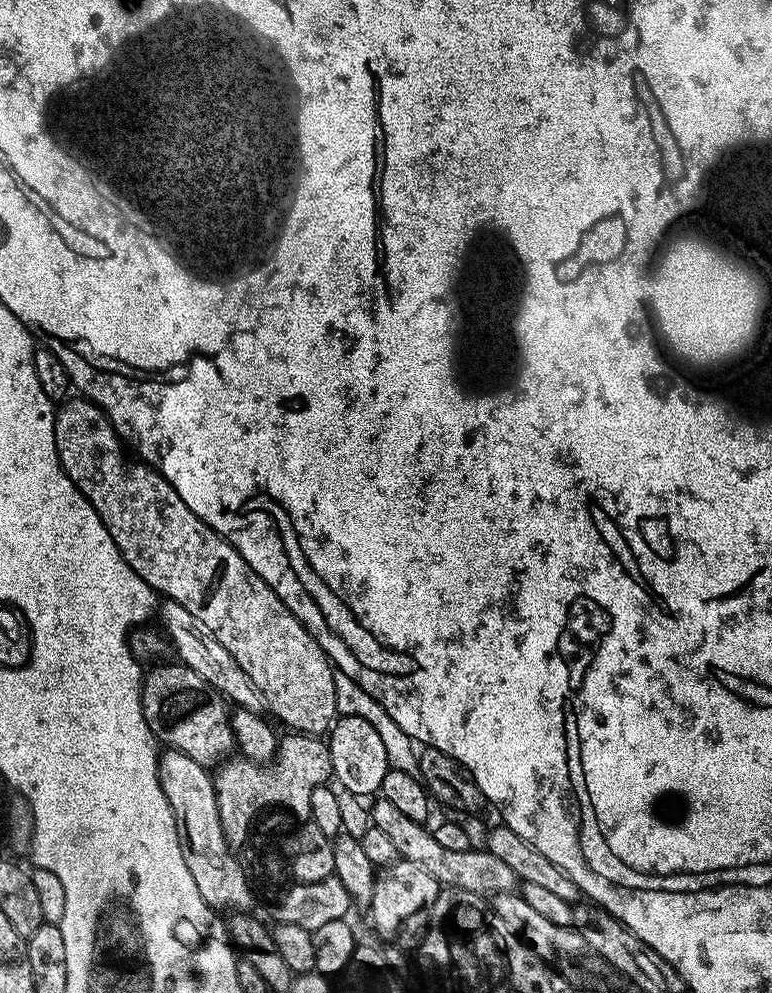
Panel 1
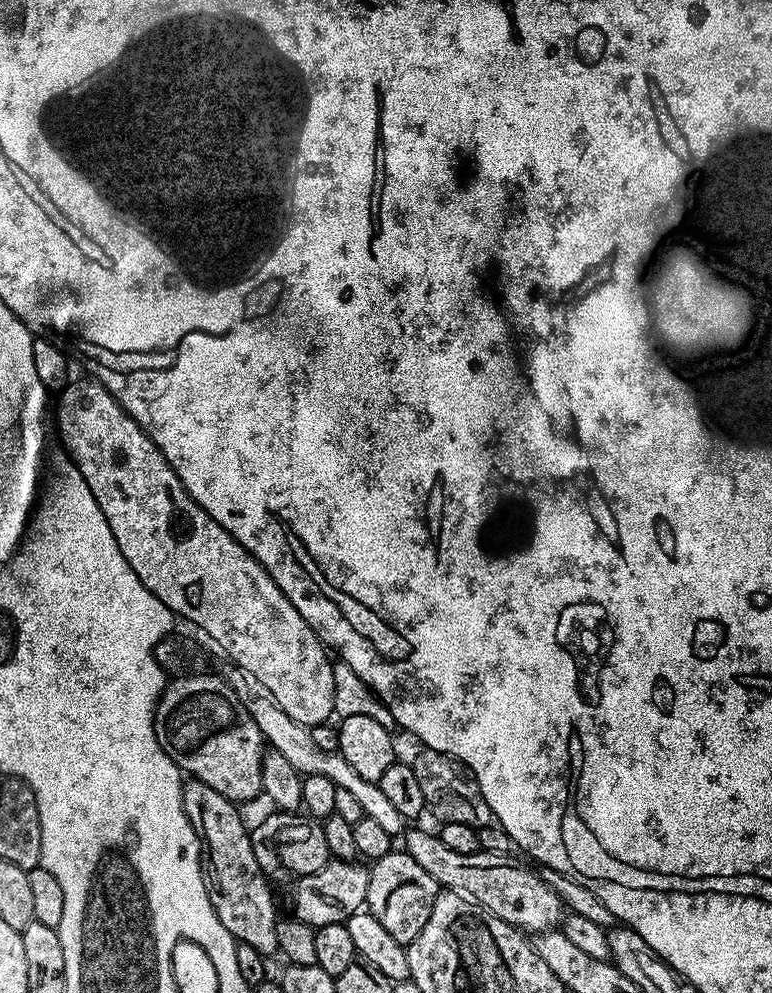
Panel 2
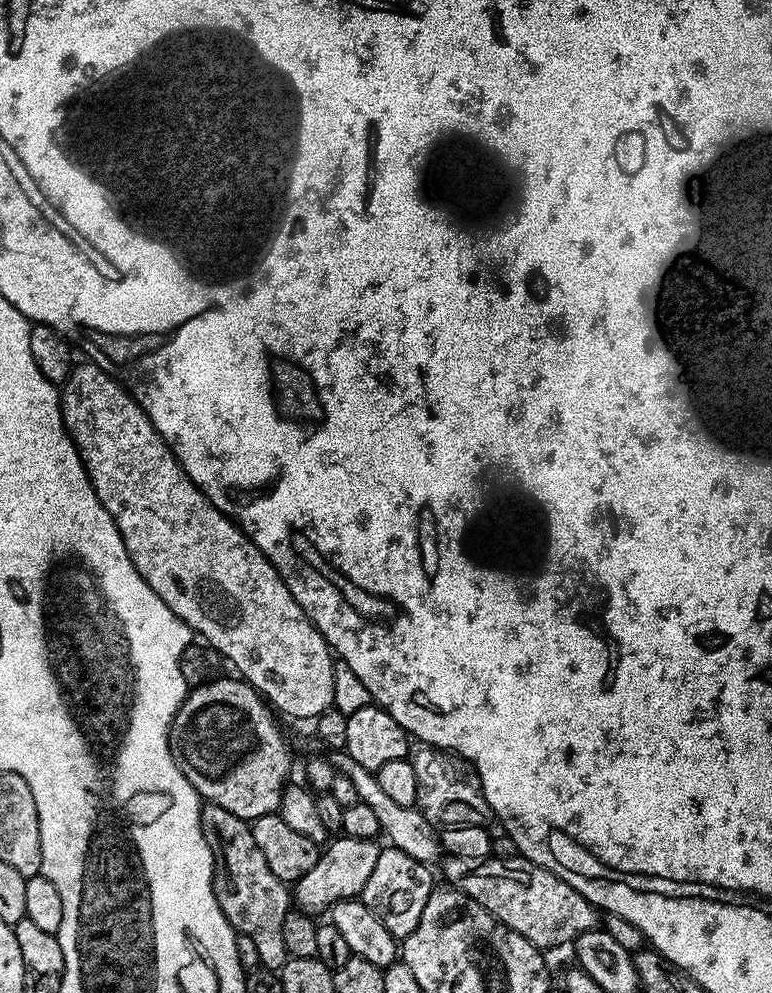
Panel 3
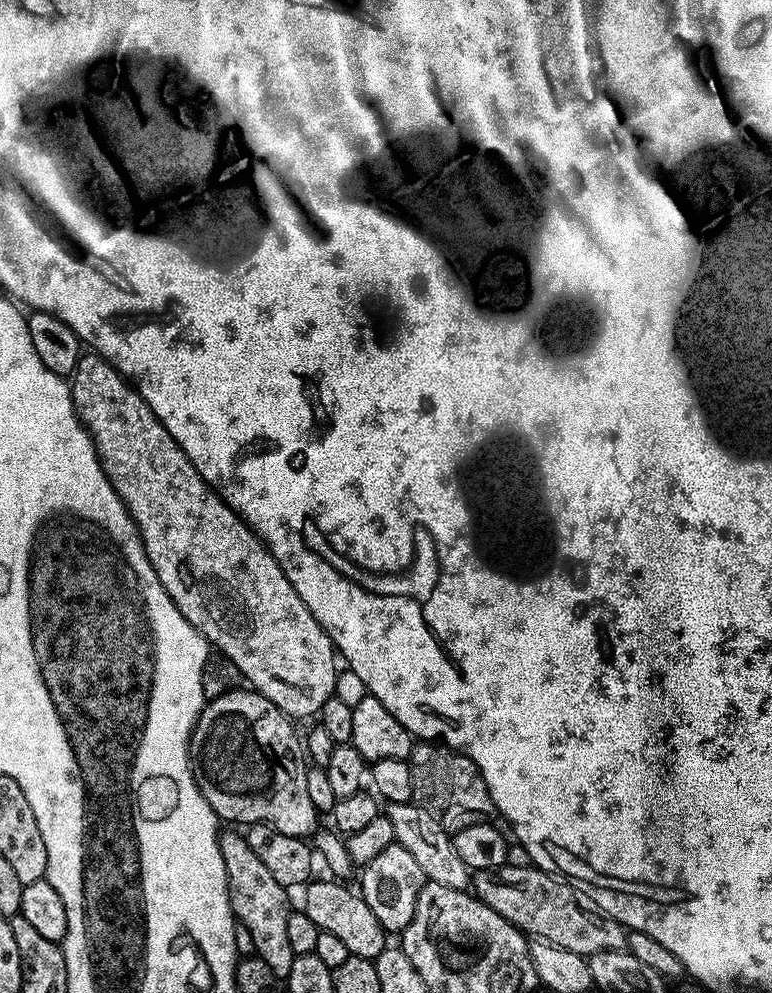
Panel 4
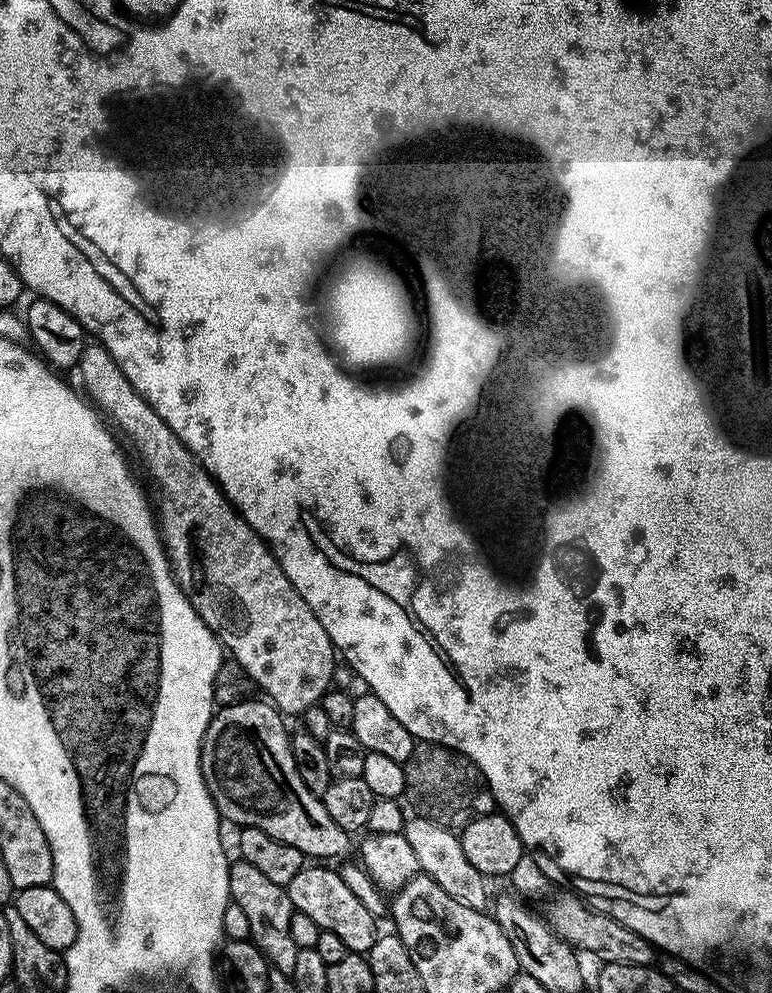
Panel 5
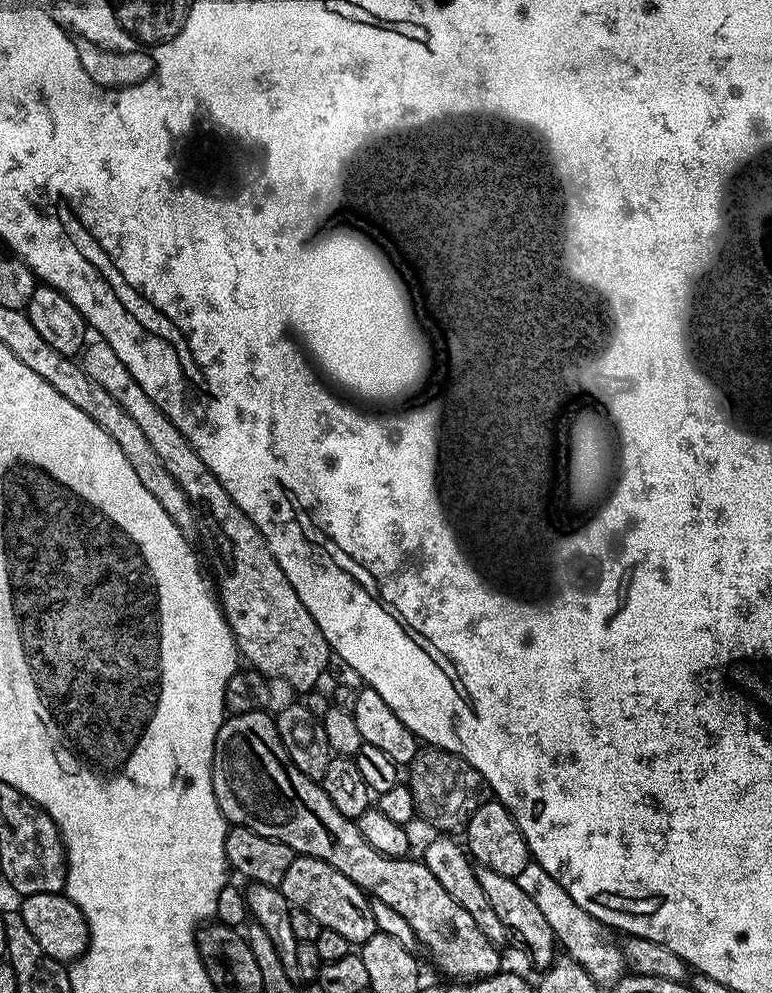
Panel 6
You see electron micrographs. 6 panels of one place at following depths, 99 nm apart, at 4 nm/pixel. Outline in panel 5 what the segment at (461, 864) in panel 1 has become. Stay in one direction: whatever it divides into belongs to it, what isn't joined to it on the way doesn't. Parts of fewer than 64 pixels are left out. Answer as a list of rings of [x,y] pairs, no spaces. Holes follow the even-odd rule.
[[[571,890],[561,892],[564,892],[561,896],[553,895],[547,901],[549,904],[546,921],[566,943],[581,953],[600,952],[604,964],[642,966],[646,969],[651,969],[655,965],[652,963],[655,962],[656,956],[658,957],[658,949],[649,940],[642,938],[642,934],[634,934],[634,930],[622,926],[622,922],[610,918],[605,912],[599,912],[585,897]]]

